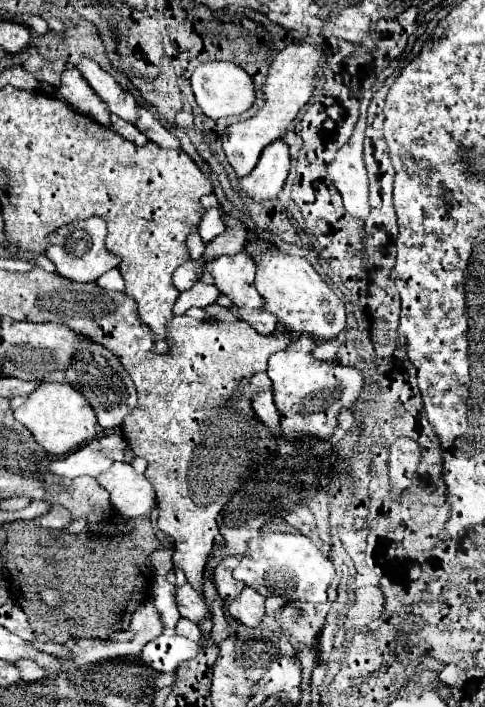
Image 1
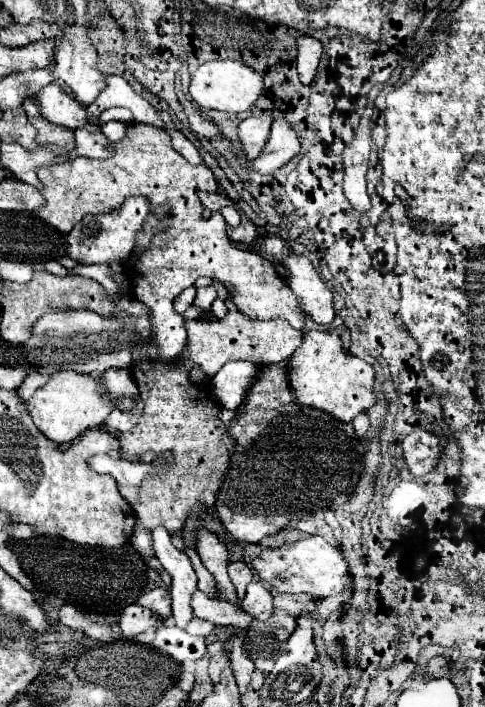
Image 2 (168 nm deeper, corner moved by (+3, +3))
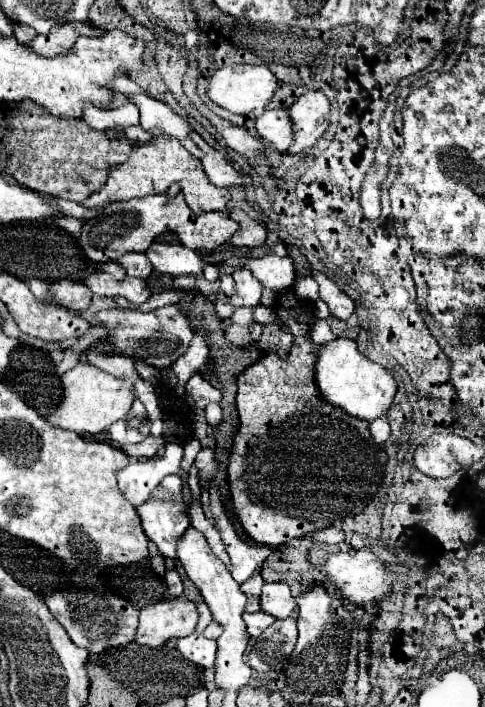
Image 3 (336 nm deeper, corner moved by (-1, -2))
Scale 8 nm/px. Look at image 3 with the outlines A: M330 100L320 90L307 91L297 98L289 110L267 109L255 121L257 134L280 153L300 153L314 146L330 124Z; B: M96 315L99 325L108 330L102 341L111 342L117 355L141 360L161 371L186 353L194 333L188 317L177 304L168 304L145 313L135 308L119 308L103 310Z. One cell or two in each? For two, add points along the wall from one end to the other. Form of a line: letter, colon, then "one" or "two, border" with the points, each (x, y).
A: two, border (288, 110), (292, 123), (292, 142), (287, 151)
B: one

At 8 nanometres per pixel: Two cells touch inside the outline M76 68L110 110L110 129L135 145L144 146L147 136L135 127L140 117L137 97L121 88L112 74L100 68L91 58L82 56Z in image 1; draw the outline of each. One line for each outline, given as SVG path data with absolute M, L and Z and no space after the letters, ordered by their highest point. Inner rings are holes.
M82 56L76 67L95 93L105 102L110 113L116 114L122 120L135 125L139 121L140 104L137 97L121 88L112 74L97 65L97 62Z
M110 113L110 129L123 136L123 138L134 142L137 146L144 146L144 143L148 141L147 136L139 131L135 125L122 120L122 118L112 113Z

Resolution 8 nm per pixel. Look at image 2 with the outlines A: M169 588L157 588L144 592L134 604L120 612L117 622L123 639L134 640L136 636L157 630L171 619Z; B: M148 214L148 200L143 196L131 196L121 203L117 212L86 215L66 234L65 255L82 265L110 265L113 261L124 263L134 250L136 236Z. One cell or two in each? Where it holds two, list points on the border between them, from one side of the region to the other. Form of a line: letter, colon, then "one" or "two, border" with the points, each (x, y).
A: two, border (135, 602), (143, 608), (147, 608), (164, 622)
B: one

